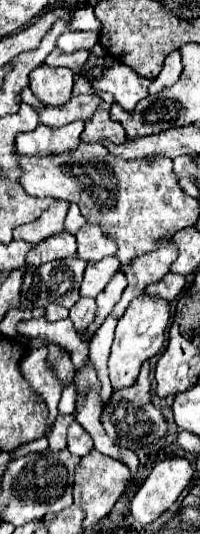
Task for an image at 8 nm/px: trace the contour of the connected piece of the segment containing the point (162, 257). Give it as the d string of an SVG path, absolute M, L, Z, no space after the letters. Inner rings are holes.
M163 240L161 248L155 250L155 254L145 254L143 258L137 258L137 262L131 266L121 266L129 284L123 290L121 300L115 304L111 316L119 320L133 298L141 296L149 284L159 282L169 272L173 260L175 260L175 244L171 240Z

